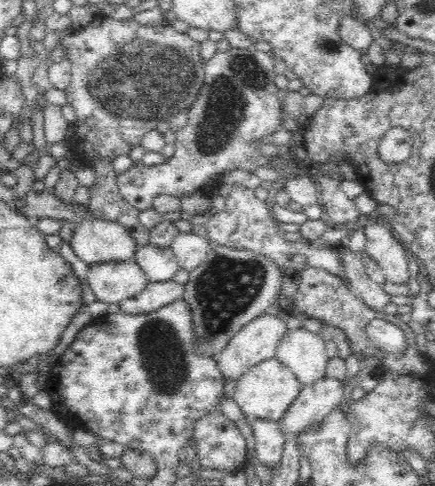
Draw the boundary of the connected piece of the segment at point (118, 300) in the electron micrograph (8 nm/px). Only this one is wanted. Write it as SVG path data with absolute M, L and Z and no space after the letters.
M98 262L88 265L87 282L96 301L104 304L121 304L128 298L140 294L149 280L144 271L130 262Z

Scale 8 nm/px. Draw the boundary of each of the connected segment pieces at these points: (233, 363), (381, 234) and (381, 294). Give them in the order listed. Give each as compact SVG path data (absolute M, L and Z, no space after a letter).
M269 311L238 330L216 360L224 380L238 380L251 366L275 357L280 341L289 330L286 321L285 314Z
M373 216L363 222L366 233L365 252L374 259L386 281L392 284L408 284L408 252L391 233L389 225Z
M343 245L340 253L351 292L356 294L356 297L362 300L370 309L382 312L393 299L382 289L383 285L374 283L370 275L366 273L364 261L360 257L362 251L352 251L352 249L348 249L347 245Z

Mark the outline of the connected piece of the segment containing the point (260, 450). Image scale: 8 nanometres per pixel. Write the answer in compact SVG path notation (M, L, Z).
M249 419L255 438L255 457L264 466L278 466L286 444L279 421Z

